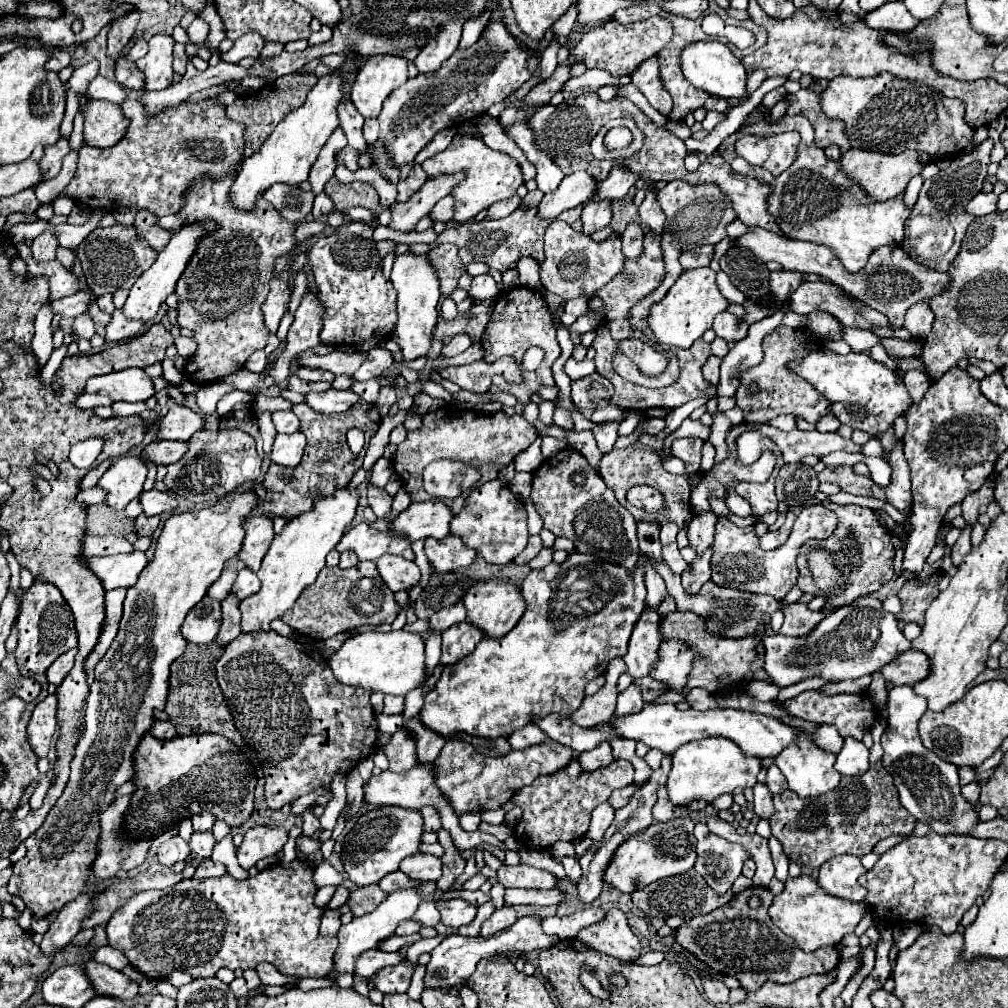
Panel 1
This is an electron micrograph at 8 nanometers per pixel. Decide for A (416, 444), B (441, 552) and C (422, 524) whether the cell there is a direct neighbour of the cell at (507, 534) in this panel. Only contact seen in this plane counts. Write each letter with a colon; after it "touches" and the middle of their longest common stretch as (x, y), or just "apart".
A: touches (487, 481)
B: touches (463, 541)
C: touches (449, 524)

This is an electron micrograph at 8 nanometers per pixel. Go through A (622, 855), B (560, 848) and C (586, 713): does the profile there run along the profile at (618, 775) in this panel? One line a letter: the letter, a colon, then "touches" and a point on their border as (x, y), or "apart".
A: apart
B: touches (561, 840)
C: apart

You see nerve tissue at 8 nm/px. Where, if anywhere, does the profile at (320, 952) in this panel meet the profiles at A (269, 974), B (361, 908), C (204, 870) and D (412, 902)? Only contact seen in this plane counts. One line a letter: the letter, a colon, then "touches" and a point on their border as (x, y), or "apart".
A: touches (276, 969)
B: apart
C: touches (208, 877)
D: touches (334, 952)

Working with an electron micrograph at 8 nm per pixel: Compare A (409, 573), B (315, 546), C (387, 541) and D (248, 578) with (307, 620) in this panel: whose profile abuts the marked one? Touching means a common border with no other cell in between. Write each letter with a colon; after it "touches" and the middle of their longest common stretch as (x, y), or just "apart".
A: touches (382, 578)
B: touches (302, 592)
C: touches (368, 559)
D: apart

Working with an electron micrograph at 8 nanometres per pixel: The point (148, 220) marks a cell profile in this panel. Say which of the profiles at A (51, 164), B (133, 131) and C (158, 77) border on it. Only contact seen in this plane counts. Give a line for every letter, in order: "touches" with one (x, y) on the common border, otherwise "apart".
A: apart
B: touches (149, 211)
C: apart

